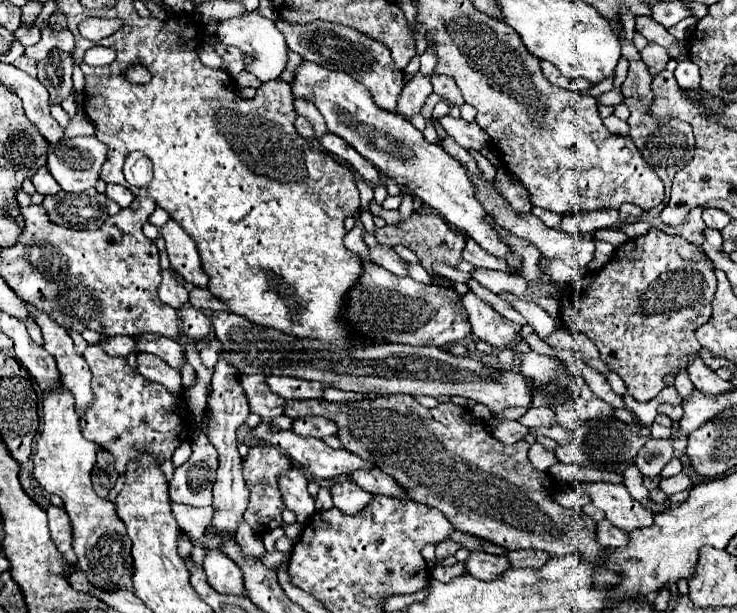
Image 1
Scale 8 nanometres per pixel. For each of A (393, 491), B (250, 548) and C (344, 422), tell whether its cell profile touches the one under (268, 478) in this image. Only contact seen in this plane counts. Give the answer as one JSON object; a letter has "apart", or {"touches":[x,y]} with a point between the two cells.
{"A":"apart","B":{"touches":[251,528]},"C":"apart"}

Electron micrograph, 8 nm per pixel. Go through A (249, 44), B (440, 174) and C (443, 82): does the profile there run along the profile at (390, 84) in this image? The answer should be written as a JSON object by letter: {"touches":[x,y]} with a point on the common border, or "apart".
{"A":{"touches":[283,35]},"B":{"touches":[353,79]},"C":"apart"}

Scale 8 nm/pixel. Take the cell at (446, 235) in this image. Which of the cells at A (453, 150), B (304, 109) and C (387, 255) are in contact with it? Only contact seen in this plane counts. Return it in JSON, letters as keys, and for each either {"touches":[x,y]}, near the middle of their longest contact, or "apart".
{"A":"apart","B":"apart","C":{"touches":[381,243]}}

